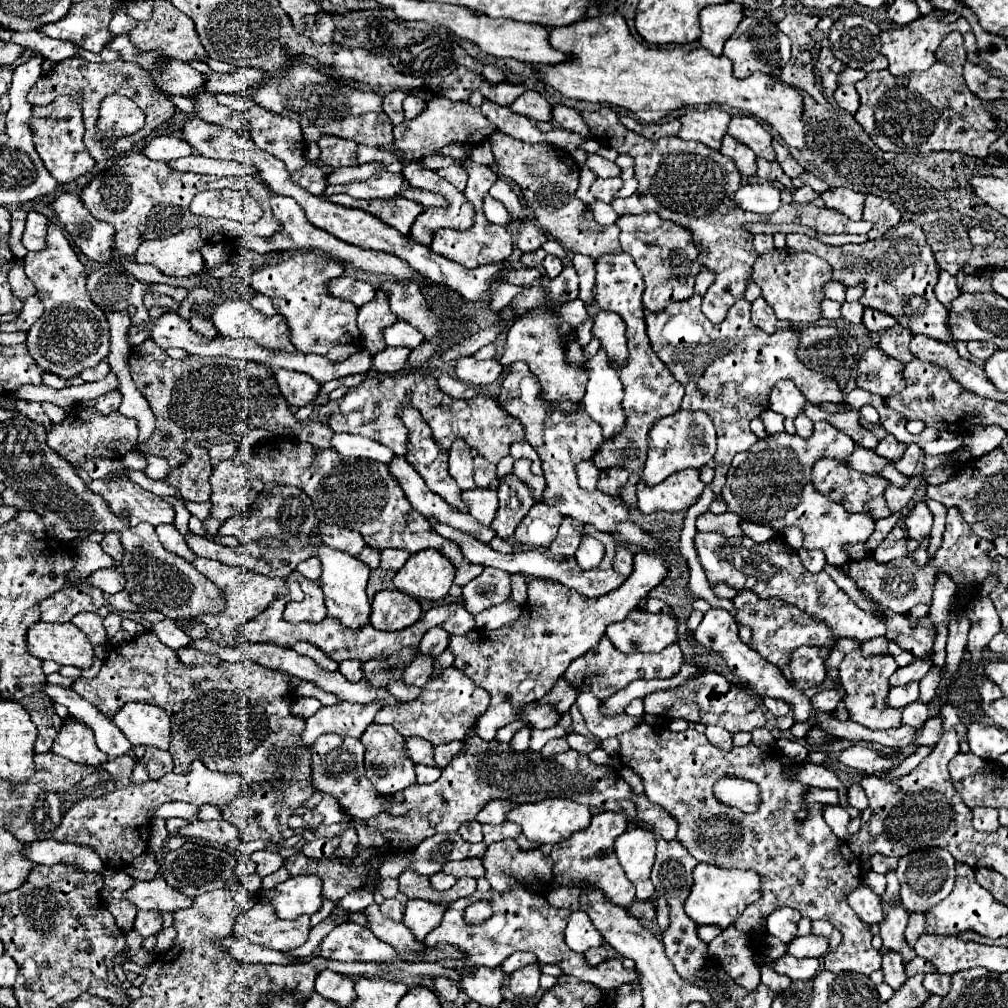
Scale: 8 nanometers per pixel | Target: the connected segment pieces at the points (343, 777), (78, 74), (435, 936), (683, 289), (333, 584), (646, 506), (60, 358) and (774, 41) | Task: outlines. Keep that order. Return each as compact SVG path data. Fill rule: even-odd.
M320 736L312 746L312 788L334 796L344 812L356 818L372 818L386 808L388 796L372 790L370 782L364 778L364 746L356 738L340 736Z
M80 56L66 58L66 60L58 62L54 66L54 70L50 70L50 74L44 74L44 76L38 78L38 82L28 92L28 102L34 104L34 106L46 106L58 94L68 94L68 92L80 92L82 94L82 110L84 110L84 124L86 124L84 144L86 144L86 150L90 152L90 156L96 162L112 160L112 158L118 158L120 154L126 154L128 150L132 150L134 144L138 144L140 140L148 138L156 126L160 126L166 120L170 120L174 116L174 112L176 112L176 106L166 96L166 92L160 88L160 84L154 80L154 76L148 70L144 70L138 62L116 60L116 62L92 64L92 62L82 60ZM112 92L122 94L122 96L128 96L130 100L134 100L144 110L144 114L146 114L146 126L138 134L118 140L118 144L112 150L105 150L98 142L98 136L96 136L96 120L99 118L99 108L102 98L108 96L108 94L112 94Z
M496 890L488 892L474 892L468 898L460 898L458 902L450 904L448 910L444 912L444 918L438 928L434 928L426 938L426 946L442 946L450 944L460 950L462 958L470 966L500 966L510 954L514 952L534 952L534 956L542 964L554 964L560 966L566 976L574 976L580 982L588 982L596 988L608 990L608 988L618 988L624 982L634 982L638 980L634 972L624 970L620 960L608 958L606 962L598 966L590 966L584 960L584 954L578 954L570 950L564 942L564 928L570 918L570 910L566 908L554 908L548 904L548 900L542 894L530 892L530 890L514 890L510 894L498 894ZM476 900L490 900L492 902L492 916L482 922L480 926L470 926L462 920L462 912L468 904Z
M646 212L636 216L620 216L616 220L620 226L620 244L626 254L634 258L634 264L644 276L644 308L650 312L664 310L668 304L676 300L686 300L694 292L694 274L702 268L696 262L698 250L692 244L690 232L686 232L682 226L676 226L674 222L660 220L658 214Z
M324 544L318 546L318 560L322 564L320 582L322 582L328 616L338 618L344 626L350 626L350 628L364 626L370 618L370 602L366 596L366 582L370 576L370 568L364 562L360 562L358 558L354 558L350 554L342 554L332 548L326 548Z
M680 470L654 488L638 484L638 510L642 514L654 512L682 512L696 504L704 490L698 470Z
M48 220L46 248L28 252L24 258L26 276L38 288L38 298L44 304L42 318L28 330L28 352L42 370L54 372L60 378L80 374L108 356L110 334L106 314L90 300L86 292L86 270L70 246L66 232L54 220Z
M744 18L736 32L730 36L730 40L724 44L726 58L732 60L732 70L736 78L746 78L754 72L764 72L770 76L778 76L780 68L788 62L790 58L790 38L778 30L774 22L768 18L758 20L758 18Z

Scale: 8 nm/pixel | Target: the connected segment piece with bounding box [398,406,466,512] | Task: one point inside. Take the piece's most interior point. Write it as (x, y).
(423, 454)

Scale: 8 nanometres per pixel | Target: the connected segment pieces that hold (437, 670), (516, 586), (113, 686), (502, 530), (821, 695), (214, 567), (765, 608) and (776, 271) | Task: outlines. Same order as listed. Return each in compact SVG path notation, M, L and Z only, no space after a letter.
M447 648L438 658L435 659L434 672L432 672L432 678L438 678L442 674L442 670L445 667L449 667L454 662L454 655Z
M511 574L511 596L519 604L525 604L527 600L527 586L525 576Z
M144 632L132 638L128 644L116 646L106 656L96 678L76 678L72 688L90 700L106 716L114 716L122 704L130 700L150 702L160 706L170 716L172 734L170 734L170 754L174 758L174 772L188 772L194 760L200 760L206 768L218 772L238 772L246 778L248 792L246 798L230 802L222 808L222 818L238 828L242 840L272 840L278 842L294 832L288 828L288 816L272 816L272 800L298 800L304 802L314 794L310 790L310 750L306 750L298 738L304 730L304 720L296 718L290 712L292 692L288 686L288 676L282 672L266 670L254 662L222 662L218 666L186 666L178 660L176 652L162 644L152 632Z
M506 474L504 478L500 478L498 500L500 508L490 528L496 532L496 536L510 538L536 500L532 496L530 486L524 484L516 474Z
M836 688L822 690L816 696L812 696L812 702L814 702L814 706L818 706L818 710L830 710L830 712L834 712L834 708L838 706L840 700L842 700L842 694Z
M196 558L192 562L192 566L210 582L214 582L218 586L218 590L224 596L224 608L218 614L200 614L196 618L182 618L176 620L176 624L184 630L190 628L192 622L200 622L206 626L206 636L204 640L210 640L218 646L240 646L244 642L240 642L236 628L248 620L254 620L258 614L262 614L276 598L284 598L288 594L288 586L286 586L286 578L270 578L252 570L244 570L240 566L226 566L222 562L216 560L206 560L206 558Z
M740 590L736 598L732 600L736 608L736 622L740 626L748 626L752 630L752 642L750 646L760 652L768 662L772 662L778 668L786 668L792 660L792 652L800 646L822 646L830 648L838 642L838 638L832 634L832 628L806 614L794 604L786 604L780 600L762 600L752 590Z
M770 250L762 256L758 256L754 264L754 282L762 288L762 298L772 306L776 318L780 320L790 320L794 324L800 322L816 322L820 318L820 302L824 298L822 294L822 284L832 278L832 270L828 262L822 258L808 254L808 252L798 252L798 250Z

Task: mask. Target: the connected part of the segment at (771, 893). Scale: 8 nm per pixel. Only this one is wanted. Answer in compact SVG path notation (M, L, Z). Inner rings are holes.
M640 722L636 728L624 732L618 736L620 740L620 760L624 766L632 768L644 782L646 796L662 806L676 822L678 822L678 842L686 846L690 854L698 862L718 866L718 868L740 868L740 870L756 870L762 880L762 898L754 904L750 904L740 918L734 922L734 928L750 938L750 944L756 952L766 948L766 918L782 906L796 908L804 918L810 920L826 920L834 928L842 932L842 942L836 950L824 956L824 968L830 972L858 972L858 974L872 974L880 970L882 954L872 946L872 932L866 922L862 922L854 910L850 910L846 898L852 890L856 890L858 884L862 884L862 862L858 856L848 848L846 842L840 838L834 838L832 830L824 822L824 808L826 804L808 804L804 800L806 784L796 780L796 760L782 754L780 750L762 750L754 746L752 742L746 746L734 746L732 750L722 750L714 746L704 734L698 730L684 730L684 732L672 732L662 726L650 726ZM734 774L746 780L752 780L760 786L760 798L762 804L758 812L746 814L738 808L726 806L720 800L716 800L712 786L718 778ZM806 810L808 816L804 820L798 820L798 812Z

